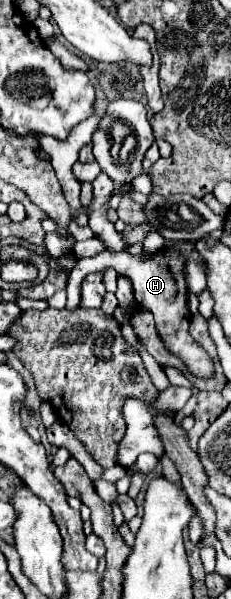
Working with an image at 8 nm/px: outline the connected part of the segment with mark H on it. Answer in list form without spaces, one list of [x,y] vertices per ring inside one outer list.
[[[103,251],[91,259],[85,259],[85,273],[95,273],[97,267],[101,267],[103,271],[107,267],[113,267],[119,275],[125,275],[131,279],[133,289],[135,289],[135,301],[141,307],[147,307],[153,315],[155,315],[155,329],[165,345],[165,349],[173,355],[177,355],[189,369],[189,373],[193,373],[195,377],[201,379],[209,379],[215,371],[215,361],[213,357],[207,355],[207,351],[193,341],[193,337],[189,335],[189,321],[191,321],[191,313],[187,309],[187,283],[185,283],[185,259],[177,253],[177,251],[159,251],[155,253],[151,259],[143,259],[141,255],[133,257],[129,253],[111,253],[111,251]]]

